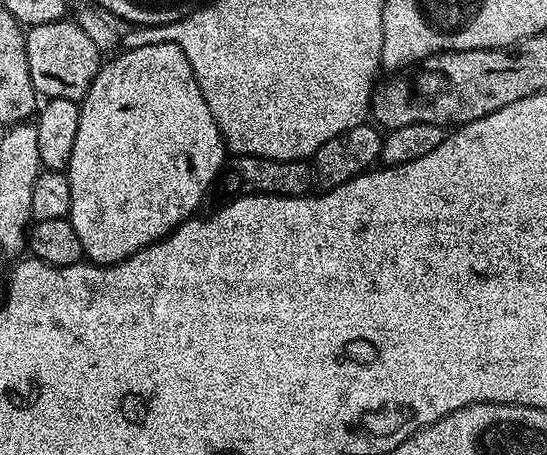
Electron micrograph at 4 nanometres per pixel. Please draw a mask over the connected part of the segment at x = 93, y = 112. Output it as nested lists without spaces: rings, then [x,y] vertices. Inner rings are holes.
[[[159,43],[158,45],[142,45],[138,49],[121,50],[117,59],[103,64],[94,77],[86,97],[79,100],[80,116],[78,117],[78,138],[74,140],[74,153],[70,153],[70,165],[66,172],[70,181],[70,197],[72,198],[72,214],[74,233],[78,233],[78,241],[82,241],[85,256],[91,262],[101,265],[121,263],[129,259],[134,253],[146,249],[151,243],[164,239],[180,224],[193,218],[208,190],[213,190],[220,174],[220,168],[226,162],[226,148],[224,139],[220,136],[220,127],[210,113],[210,105],[206,105],[206,97],[202,97],[202,89],[194,77],[194,69],[190,69],[190,61],[186,61],[186,53],[178,49],[173,43]]]

